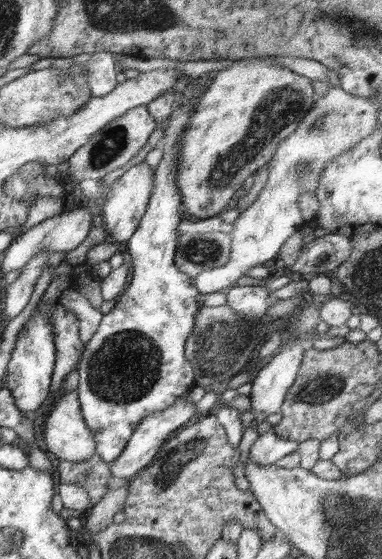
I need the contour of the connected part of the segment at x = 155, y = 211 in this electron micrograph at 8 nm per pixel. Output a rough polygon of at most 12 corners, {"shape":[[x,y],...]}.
{"shape":[[173,110],[126,240],[131,282],[77,363],[96,454],[195,386],[201,295],[175,266],[184,219]]}

